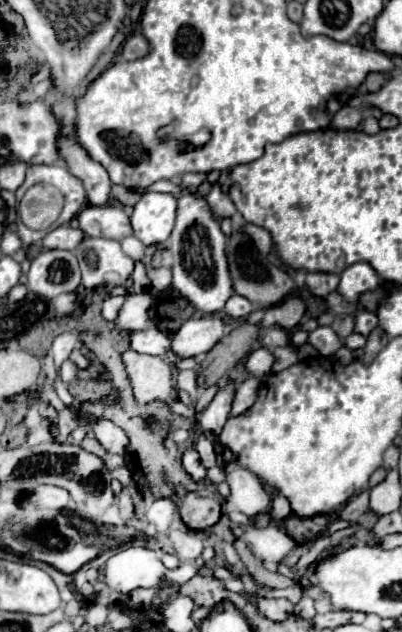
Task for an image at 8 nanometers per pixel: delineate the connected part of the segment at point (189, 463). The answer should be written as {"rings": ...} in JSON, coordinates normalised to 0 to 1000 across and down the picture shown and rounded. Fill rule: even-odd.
{"rings":[[[465,710],[455,717],[455,742],[485,764],[510,764],[510,739],[500,733],[500,723],[485,710]]]}

